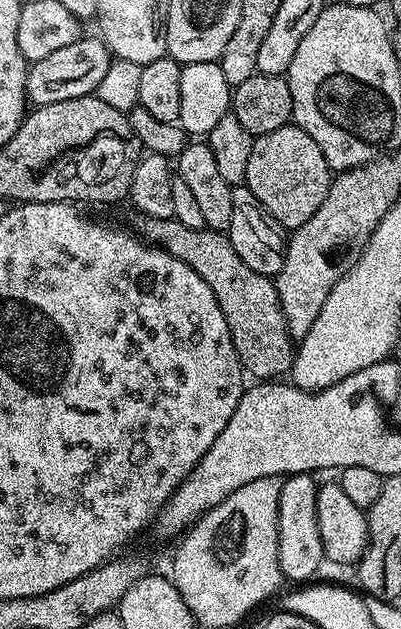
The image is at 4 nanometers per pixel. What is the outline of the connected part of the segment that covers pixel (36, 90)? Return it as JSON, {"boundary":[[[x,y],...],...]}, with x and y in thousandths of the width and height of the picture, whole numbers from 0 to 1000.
{"boundary":[[[200,56],[192,67],[172,67],[155,79],[85,97],[67,110],[67,157],[87,169],[122,169],[132,162],[162,162],[172,156],[229,151],[252,137],[282,91],[264,67],[244,56]]]}

